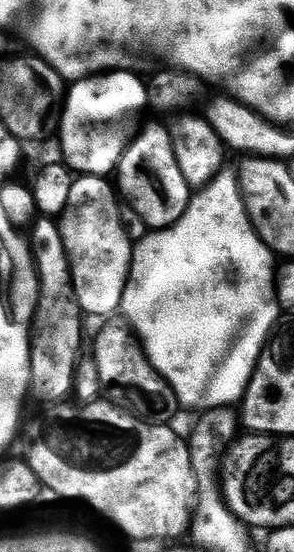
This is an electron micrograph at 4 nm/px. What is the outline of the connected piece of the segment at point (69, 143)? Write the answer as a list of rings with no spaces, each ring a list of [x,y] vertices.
[[[115,70],[88,76],[69,85],[64,97],[60,139],[65,165],[72,173],[106,178],[117,169],[136,135],[138,115],[147,111],[150,103],[147,81],[140,77],[133,71]]]

